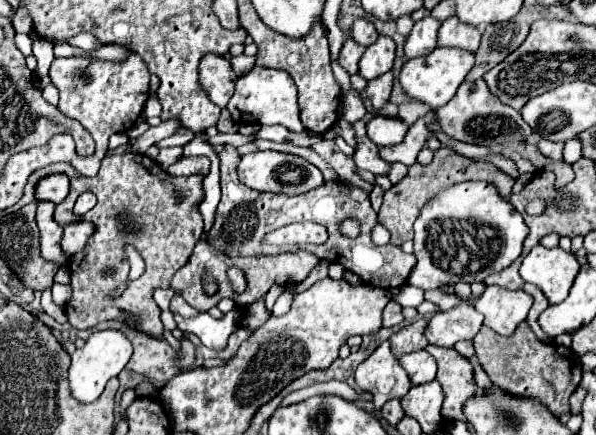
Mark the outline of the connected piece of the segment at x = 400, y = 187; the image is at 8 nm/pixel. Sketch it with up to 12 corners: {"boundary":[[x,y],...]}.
{"boundary":[[439,148],[429,166],[385,192],[379,222],[391,244],[413,238],[413,222],[437,192],[467,180],[511,196],[509,176]]}

